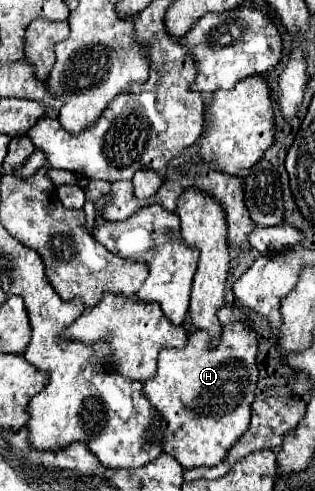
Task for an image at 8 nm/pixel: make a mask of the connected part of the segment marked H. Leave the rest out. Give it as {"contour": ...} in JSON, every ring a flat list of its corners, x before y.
{"contour":[[223,306,219,320,223,322,223,340,215,350,207,346,207,334,193,332,183,348,163,348,159,352,159,370,157,374,143,382,143,392,151,406,155,408,159,420,151,426,149,436,155,442,161,442,163,452,177,458,183,468,197,468,197,466,217,466,225,460,231,446,241,440,241,436,249,428,249,406,255,396,257,384,257,336,249,328,245,314,239,308]]}

